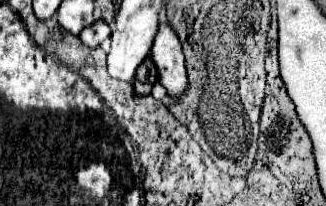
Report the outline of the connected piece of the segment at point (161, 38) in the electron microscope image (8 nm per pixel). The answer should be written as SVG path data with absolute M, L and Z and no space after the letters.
M160 23L150 57L158 69L158 81L168 89L168 95L182 95L188 85L188 77L180 39L170 23Z

